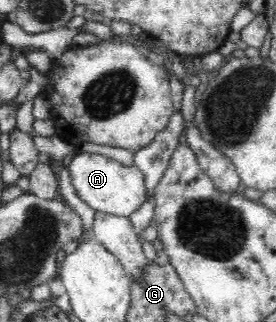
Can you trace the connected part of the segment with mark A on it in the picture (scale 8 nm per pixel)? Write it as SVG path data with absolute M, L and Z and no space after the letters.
M85 152L85 155L77 155L69 163L69 173L73 187L77 189L77 195L97 212L131 217L131 213L137 211L141 204L149 199L149 194L145 190L144 175L140 169L135 165L124 166L119 161L102 154Z

